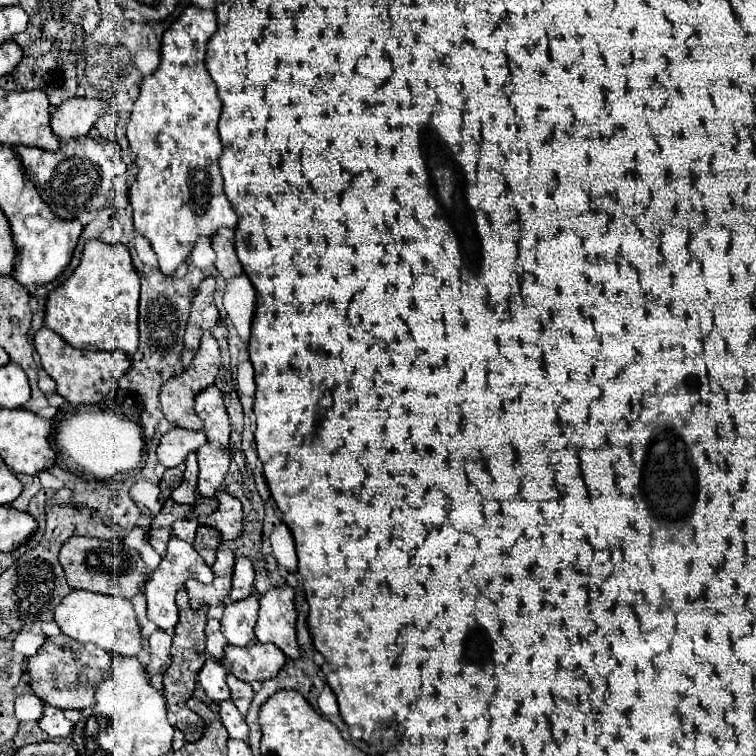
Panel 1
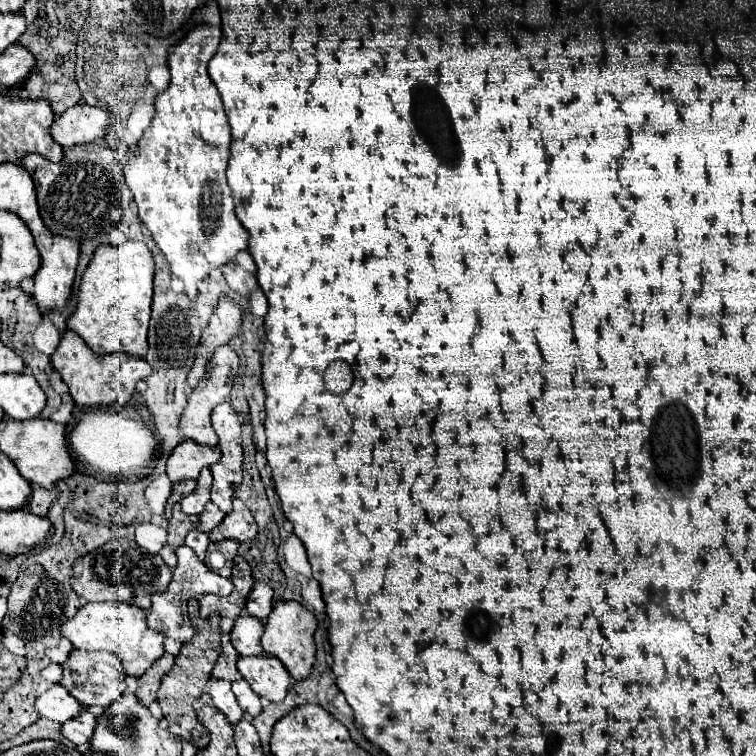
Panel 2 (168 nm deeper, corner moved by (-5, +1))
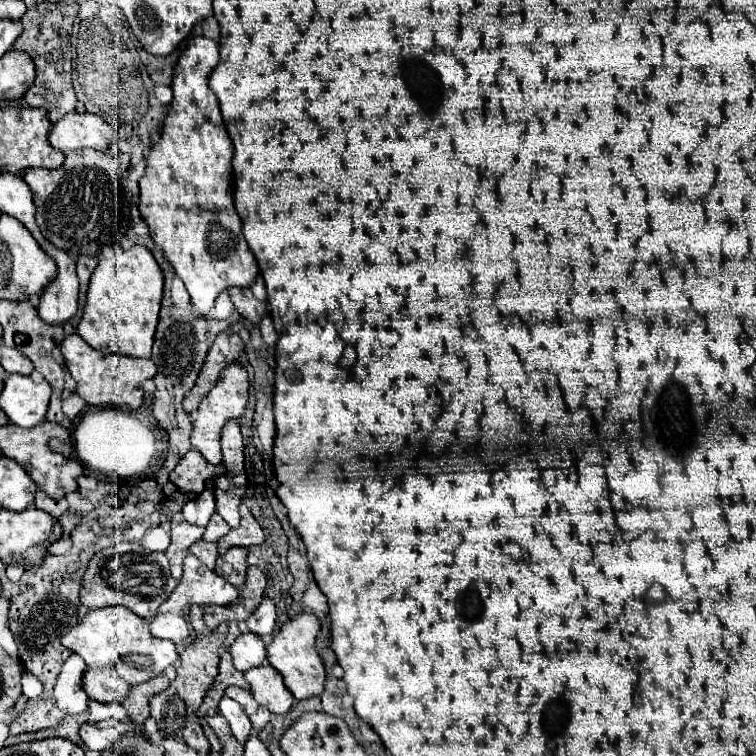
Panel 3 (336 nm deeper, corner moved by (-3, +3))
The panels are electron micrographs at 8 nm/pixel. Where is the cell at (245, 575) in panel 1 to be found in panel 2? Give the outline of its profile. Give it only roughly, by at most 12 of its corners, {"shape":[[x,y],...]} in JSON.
{"shape":[[256,581],[246,613],[266,621],[272,611],[272,587]]}

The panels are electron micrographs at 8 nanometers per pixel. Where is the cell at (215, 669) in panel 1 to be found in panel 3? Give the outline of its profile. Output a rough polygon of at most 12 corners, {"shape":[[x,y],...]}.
{"shape":[[222,697],[218,711],[228,719],[232,735],[244,743],[252,723],[244,709]]}

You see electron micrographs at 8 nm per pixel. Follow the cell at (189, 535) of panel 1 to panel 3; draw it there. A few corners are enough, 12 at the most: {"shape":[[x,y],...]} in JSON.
{"shape":[[204,539],[190,549],[204,565],[214,569],[218,551],[216,543]]}

